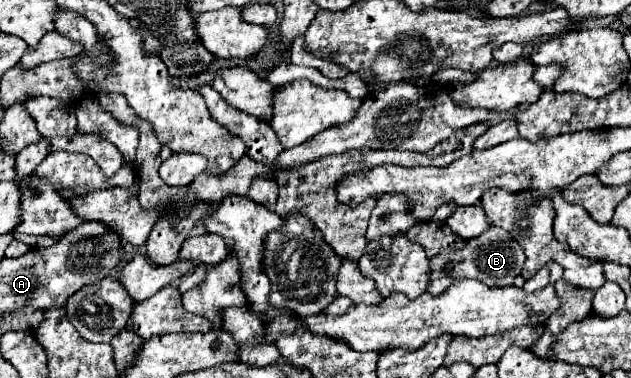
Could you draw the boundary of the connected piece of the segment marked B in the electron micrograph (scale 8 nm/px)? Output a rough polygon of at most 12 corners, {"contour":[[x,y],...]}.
{"contour":[[491,226],[429,260],[427,294],[475,278],[511,286],[525,252]]}

